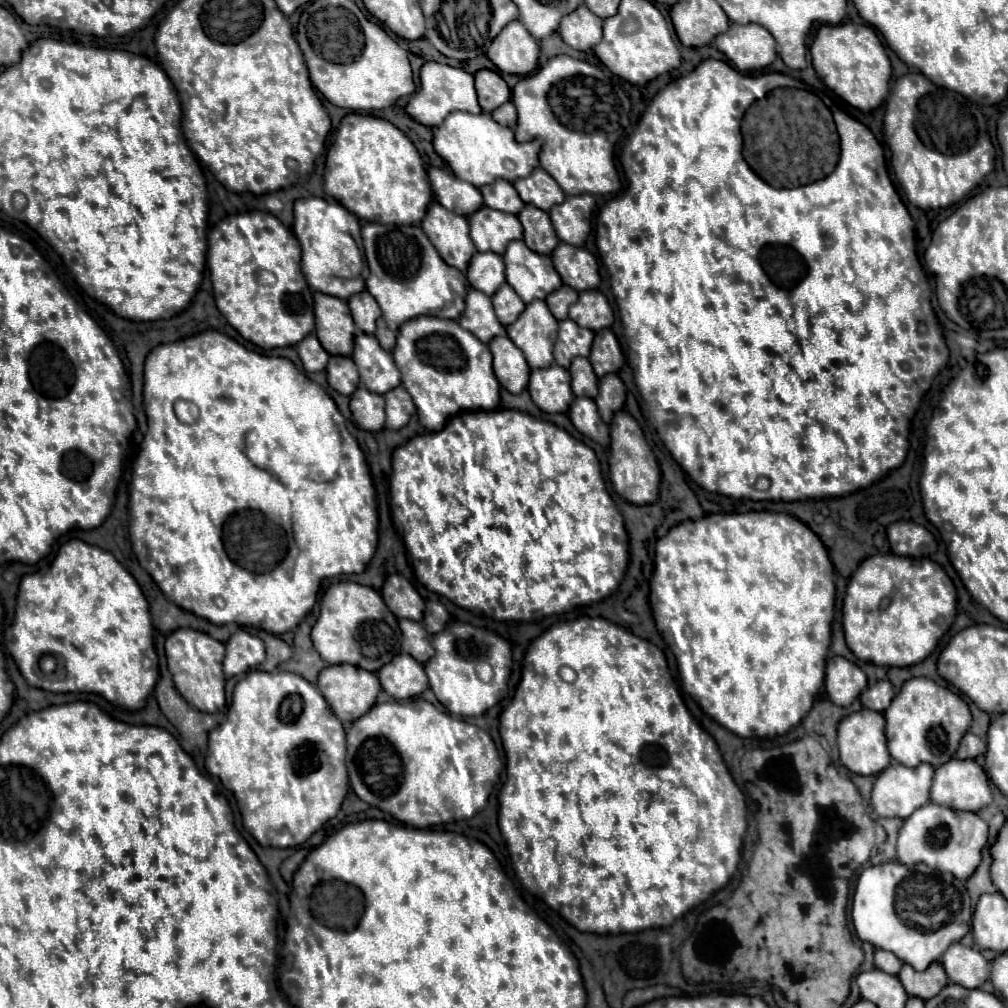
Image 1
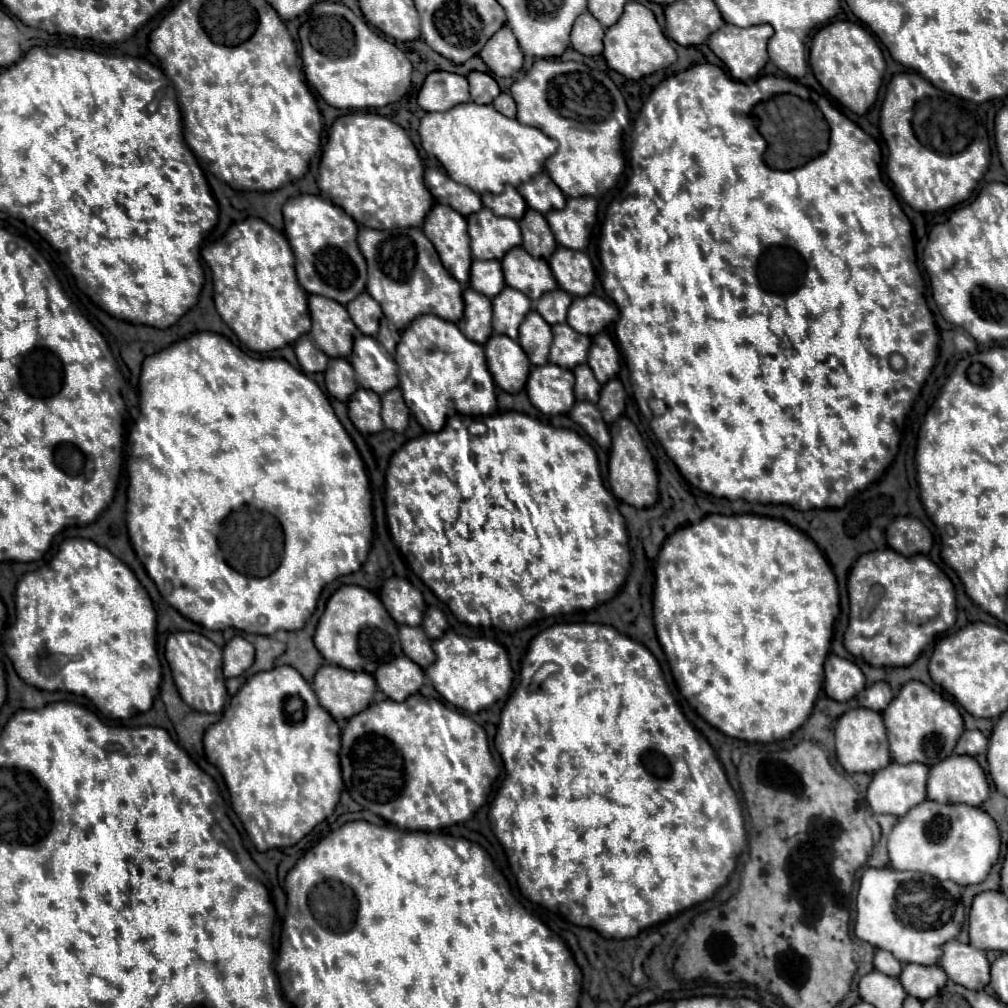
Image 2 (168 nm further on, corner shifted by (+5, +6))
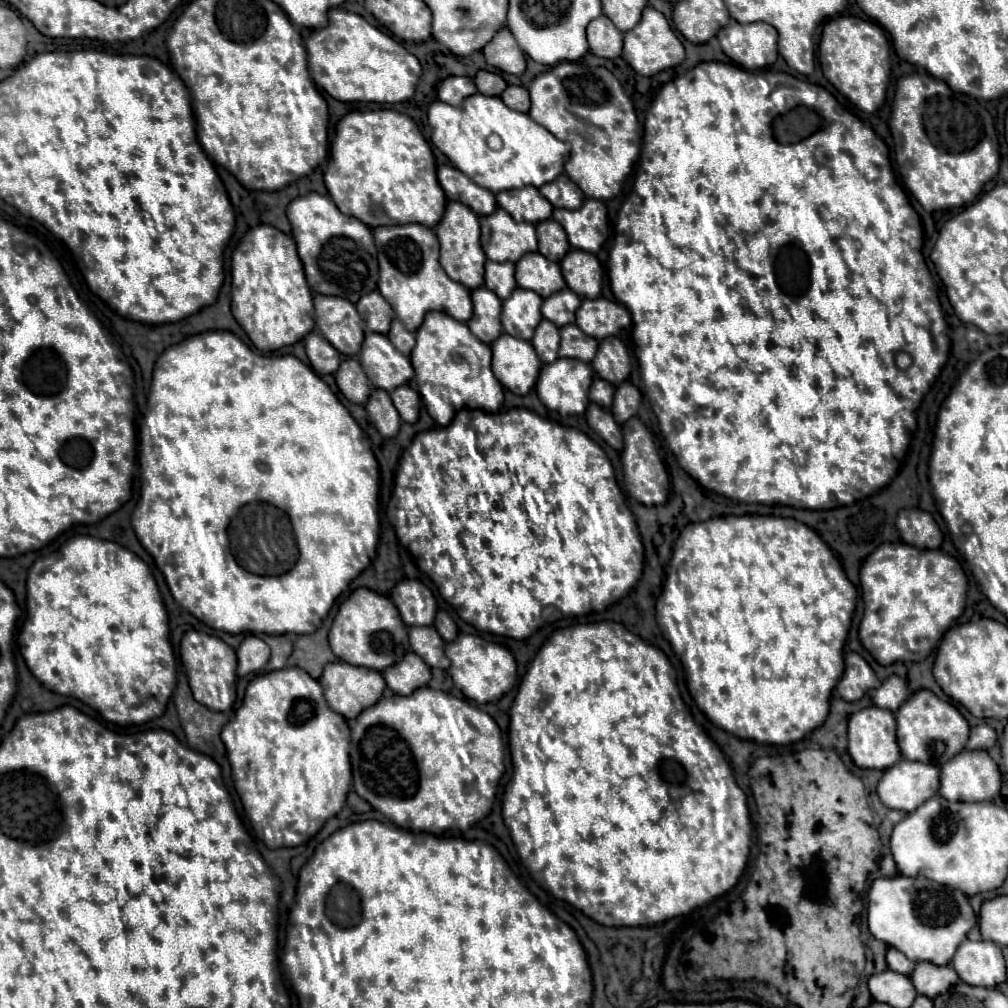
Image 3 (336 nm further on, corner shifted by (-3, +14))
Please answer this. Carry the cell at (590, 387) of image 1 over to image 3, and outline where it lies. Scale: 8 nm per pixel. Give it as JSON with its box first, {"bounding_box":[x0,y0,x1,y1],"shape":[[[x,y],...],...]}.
{"bounding_box":[589,376,615,408],"shape":[[[595,376],[593,386],[591,386],[591,392],[589,392],[589,394],[591,394],[591,402],[597,402],[599,406],[611,408],[613,392],[615,392],[615,388],[613,388],[609,382],[605,382],[605,380],[601,380],[601,378]]]}

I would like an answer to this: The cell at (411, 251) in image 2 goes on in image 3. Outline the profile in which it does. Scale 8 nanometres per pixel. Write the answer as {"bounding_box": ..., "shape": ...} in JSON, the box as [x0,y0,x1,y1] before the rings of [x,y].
{"bounding_box":[375,224,473,332],"shape":[[[421,224],[405,226],[379,226],[375,232],[375,244],[379,250],[379,292],[395,310],[397,318],[409,332],[415,332],[425,314],[441,310],[459,322],[467,322],[473,314],[469,290],[453,282],[439,264],[439,240],[431,228]]]}

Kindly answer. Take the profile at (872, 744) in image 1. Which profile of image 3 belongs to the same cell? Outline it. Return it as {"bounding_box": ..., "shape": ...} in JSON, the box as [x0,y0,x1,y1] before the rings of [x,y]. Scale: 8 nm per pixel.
{"bounding_box":[847,706,901,770],"shape":[[[877,706],[863,708],[849,718],[849,746],[847,752],[851,754],[853,762],[859,768],[877,768],[887,770],[889,766],[897,764],[901,758],[897,738],[895,738],[897,724],[893,722],[893,714],[889,710],[881,710]]]}

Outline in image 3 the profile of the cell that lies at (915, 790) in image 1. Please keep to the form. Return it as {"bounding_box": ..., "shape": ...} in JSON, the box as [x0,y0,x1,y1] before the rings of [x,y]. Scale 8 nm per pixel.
{"bounding_box":[879,760,939,812],"shape":[[[899,760],[885,770],[879,782],[879,798],[887,808],[913,812],[939,790],[939,768],[923,762]]]}

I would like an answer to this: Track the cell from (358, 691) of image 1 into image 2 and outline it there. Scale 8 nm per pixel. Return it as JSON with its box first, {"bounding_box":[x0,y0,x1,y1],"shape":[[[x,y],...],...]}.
{"bounding_box":[313,664,377,722],"shape":[[[323,664],[315,674],[313,690],[317,692],[319,704],[337,722],[345,722],[371,704],[377,684],[371,674],[357,674],[341,666]]]}

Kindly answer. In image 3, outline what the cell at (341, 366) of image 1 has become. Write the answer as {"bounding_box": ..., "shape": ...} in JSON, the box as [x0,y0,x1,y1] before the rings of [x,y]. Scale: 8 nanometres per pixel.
{"bounding_box":[335,358,371,406],"shape":[[[345,358],[335,374],[335,380],[337,380],[341,394],[349,402],[365,406],[365,402],[369,400],[371,388],[369,388],[369,380],[365,378],[365,372],[357,358]]]}

